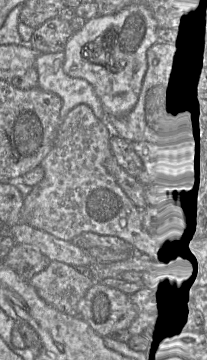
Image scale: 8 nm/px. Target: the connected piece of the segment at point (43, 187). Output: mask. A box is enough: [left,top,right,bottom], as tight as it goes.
[19,105,187,255]

